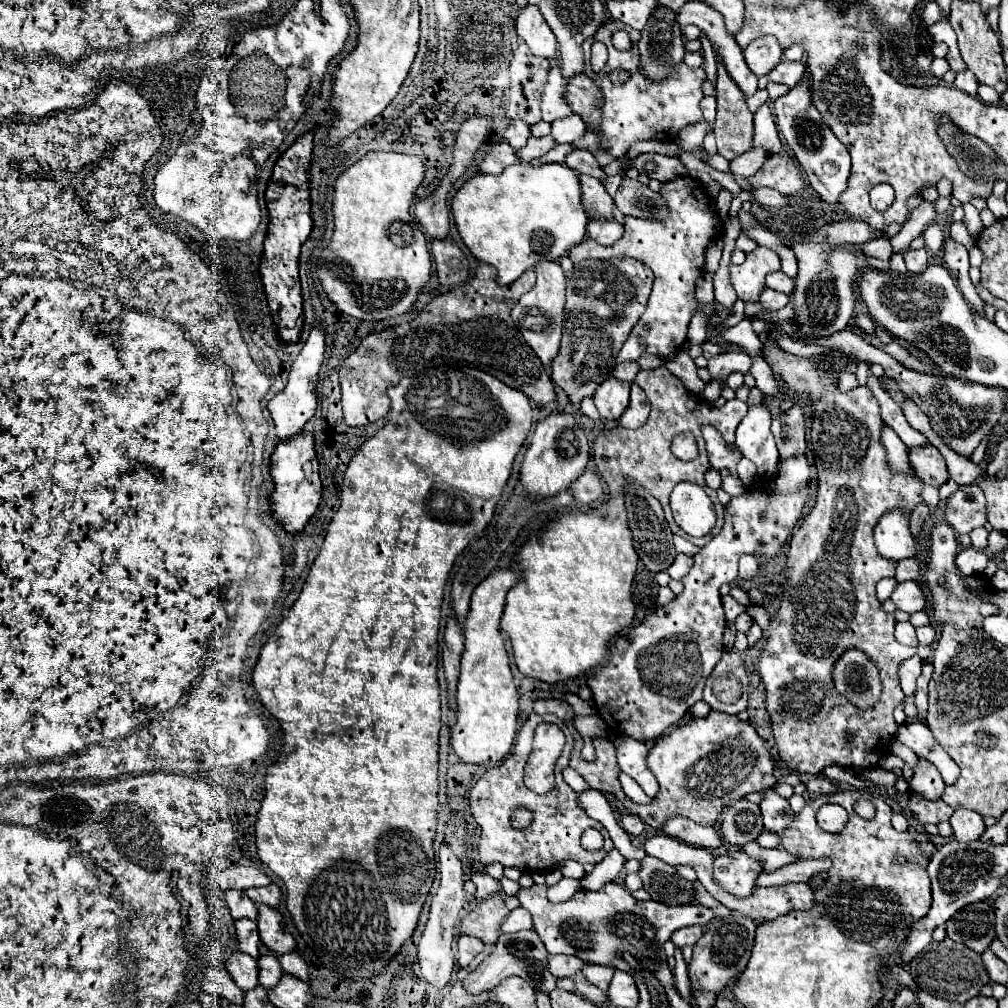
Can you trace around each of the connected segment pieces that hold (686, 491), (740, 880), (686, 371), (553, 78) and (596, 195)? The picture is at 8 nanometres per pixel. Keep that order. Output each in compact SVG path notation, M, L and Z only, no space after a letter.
M681 482L671 492L671 510L675 522L689 536L707 536L715 526L715 508L701 486Z
M737 852L737 858L717 856L713 862L713 880L735 898L747 898L755 890L759 874L761 864L745 852Z
M681 348L677 354L673 354L671 358L667 358L665 366L671 368L671 372L677 374L677 378L683 380L683 384L687 386L687 390L691 390L693 394L701 394L703 392L705 382L697 376L697 366L695 366L693 358L689 356L687 348Z
M559 68L549 70L549 80L543 90L543 100L541 100L541 117L545 122L553 122L557 118L565 118L571 114L571 108L563 102L565 94L565 84L561 78Z
M581 174L581 188L583 188L583 206L591 218L597 220L613 218L615 200L607 194L601 180Z

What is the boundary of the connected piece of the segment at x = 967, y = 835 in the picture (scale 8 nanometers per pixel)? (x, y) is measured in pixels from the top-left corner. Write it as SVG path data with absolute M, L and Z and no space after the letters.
M955 810L953 816L949 818L949 824L953 828L955 840L959 840L959 842L979 840L983 836L983 832L987 830L983 816L973 810Z

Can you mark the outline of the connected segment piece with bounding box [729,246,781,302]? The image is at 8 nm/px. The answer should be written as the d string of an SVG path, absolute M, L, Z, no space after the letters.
M757 246L753 252L747 254L747 260L741 266L729 264L731 286L743 302L759 300L759 294L765 286L765 276L779 268L779 256L765 246Z

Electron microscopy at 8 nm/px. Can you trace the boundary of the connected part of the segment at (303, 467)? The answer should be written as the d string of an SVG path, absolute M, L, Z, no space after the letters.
M299 432L295 440L287 440L275 448L271 456L271 476L275 482L275 492L271 498L271 512L277 522L291 534L297 534L305 528L307 520L315 514L321 500L321 480L319 480L319 460L315 454L315 438L309 432Z

